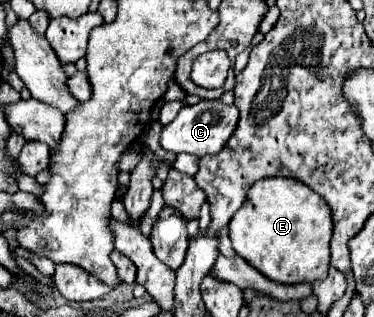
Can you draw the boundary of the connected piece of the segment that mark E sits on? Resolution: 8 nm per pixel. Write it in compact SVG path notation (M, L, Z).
M285 176L257 180L249 188L243 206L229 222L229 236L235 252L265 278L279 284L325 280L331 234L333 220L327 202L303 182Z

